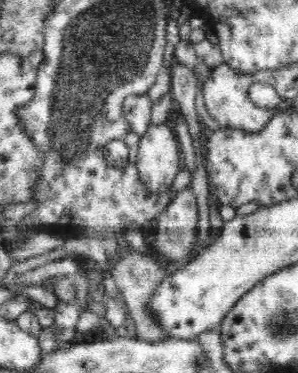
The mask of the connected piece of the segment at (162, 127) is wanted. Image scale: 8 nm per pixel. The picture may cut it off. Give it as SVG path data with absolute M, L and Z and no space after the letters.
M150 123L148 128L141 134L139 138L138 153L136 167L140 173L140 179L146 183L148 193L157 195L162 192L171 192L170 187L172 181L180 170L180 151L178 149L178 141L172 132L172 128L166 124L154 125Z

